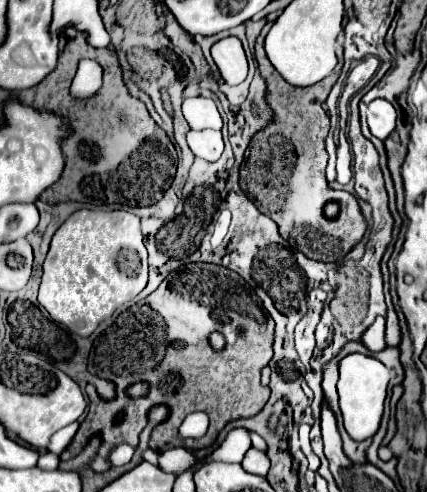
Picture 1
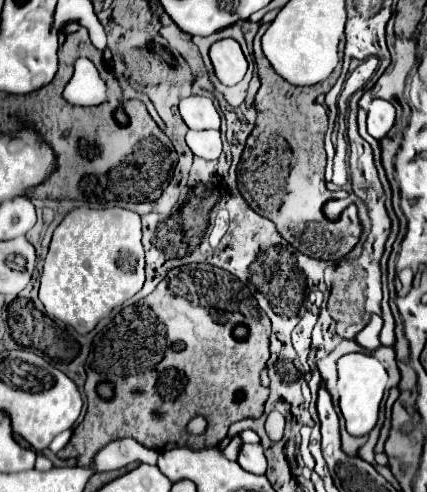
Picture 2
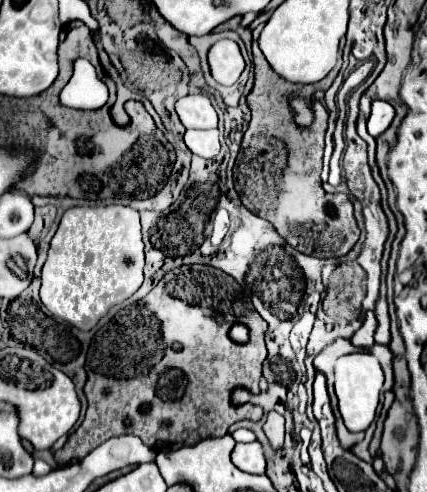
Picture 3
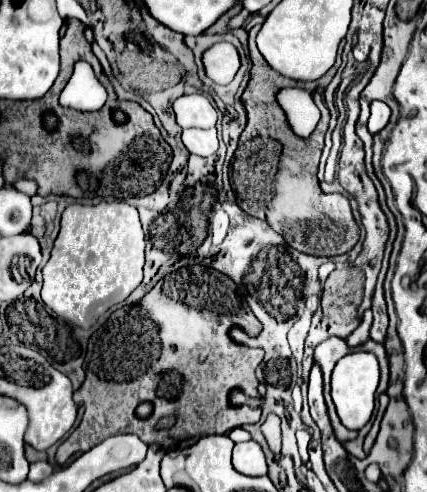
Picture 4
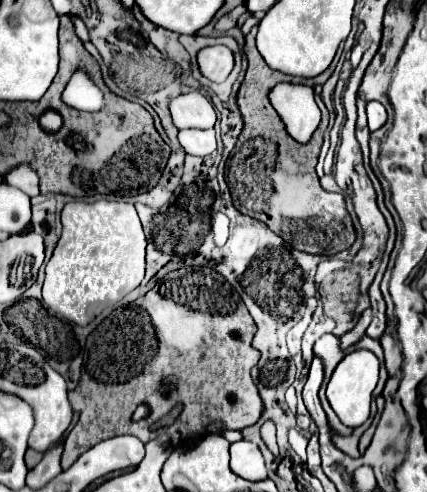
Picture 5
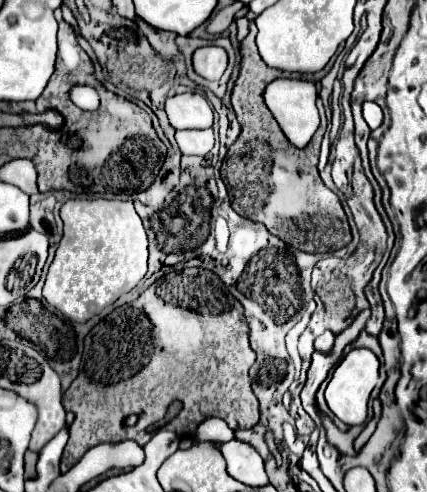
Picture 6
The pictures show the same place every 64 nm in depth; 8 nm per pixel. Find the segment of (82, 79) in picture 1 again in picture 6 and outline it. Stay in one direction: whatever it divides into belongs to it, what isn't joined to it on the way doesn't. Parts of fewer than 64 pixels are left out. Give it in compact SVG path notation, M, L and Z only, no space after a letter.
M76 86L76 88L72 88L70 98L82 110L96 110L100 106L98 92L94 88L88 88L88 86Z

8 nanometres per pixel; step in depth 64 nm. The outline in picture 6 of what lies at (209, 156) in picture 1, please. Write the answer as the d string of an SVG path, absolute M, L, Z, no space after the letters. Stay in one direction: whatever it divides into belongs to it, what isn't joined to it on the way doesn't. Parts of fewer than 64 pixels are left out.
M178 130L176 142L182 154L196 154L206 156L214 146L214 132L208 130Z

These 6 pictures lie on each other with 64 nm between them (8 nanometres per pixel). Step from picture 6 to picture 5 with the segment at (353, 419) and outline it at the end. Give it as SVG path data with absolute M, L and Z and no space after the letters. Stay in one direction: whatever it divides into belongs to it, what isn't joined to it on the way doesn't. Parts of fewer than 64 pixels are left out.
M354 350L342 358L342 362L336 366L328 388L326 388L326 398L336 412L336 416L342 420L342 424L356 428L364 424L370 416L370 402L372 402L372 390L376 388L378 382L378 358L370 350Z

